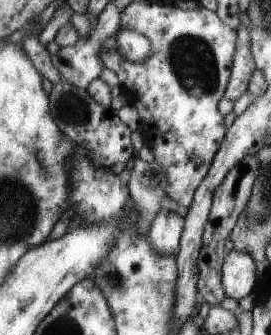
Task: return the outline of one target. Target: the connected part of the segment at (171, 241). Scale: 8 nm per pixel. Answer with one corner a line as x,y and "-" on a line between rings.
162,208
147,232
148,241
156,253
175,255
183,231
184,218
173,210

